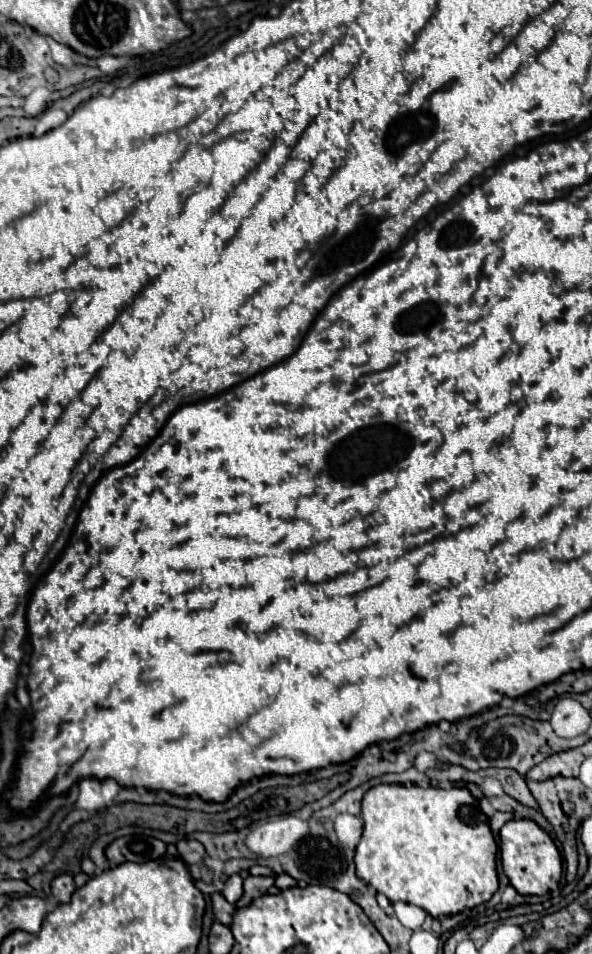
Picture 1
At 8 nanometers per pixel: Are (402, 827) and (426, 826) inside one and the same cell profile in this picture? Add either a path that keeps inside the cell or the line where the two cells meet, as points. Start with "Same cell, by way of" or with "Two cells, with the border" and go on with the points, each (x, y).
Same cell, by way of (411, 819)

